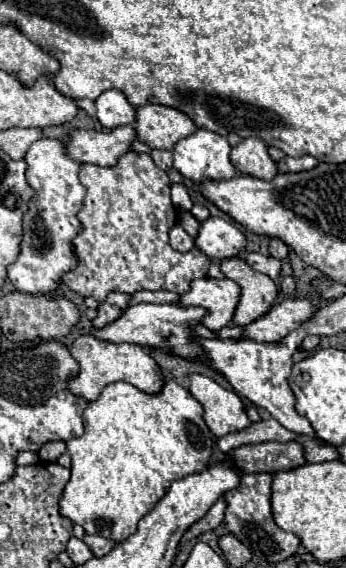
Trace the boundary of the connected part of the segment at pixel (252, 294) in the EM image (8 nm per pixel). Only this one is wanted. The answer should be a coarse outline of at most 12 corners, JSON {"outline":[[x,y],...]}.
{"outline":[[240,257],[220,271],[240,287],[232,319],[244,327],[272,307],[278,287]]}

